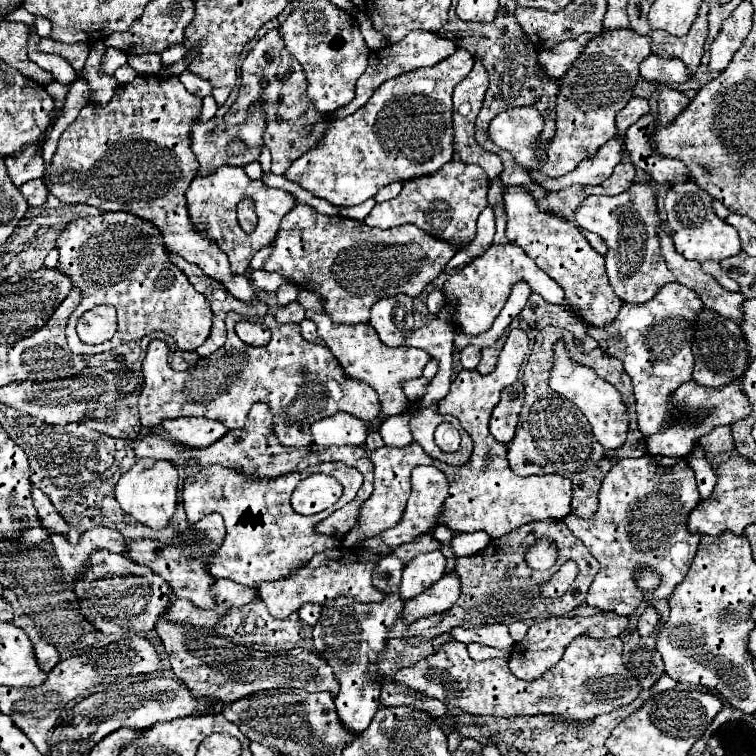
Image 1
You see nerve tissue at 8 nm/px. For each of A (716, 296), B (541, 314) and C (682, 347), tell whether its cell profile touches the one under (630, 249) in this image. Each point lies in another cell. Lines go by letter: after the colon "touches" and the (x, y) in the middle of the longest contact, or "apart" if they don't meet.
A: touches (661, 253)
B: apart
C: touches (650, 298)

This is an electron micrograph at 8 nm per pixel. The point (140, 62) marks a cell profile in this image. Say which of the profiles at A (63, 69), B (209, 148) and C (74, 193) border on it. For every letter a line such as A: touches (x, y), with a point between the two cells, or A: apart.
A: apart
B: apart
C: touches (150, 74)

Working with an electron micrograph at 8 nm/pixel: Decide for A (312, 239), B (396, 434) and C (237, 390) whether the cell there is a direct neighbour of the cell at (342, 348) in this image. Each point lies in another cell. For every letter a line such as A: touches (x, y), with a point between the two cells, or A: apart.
A: touches (327, 312)
B: touches (392, 415)
C: touches (356, 378)

